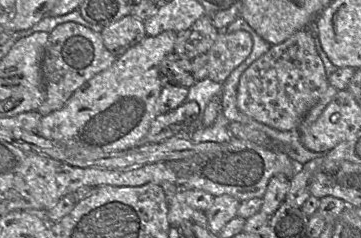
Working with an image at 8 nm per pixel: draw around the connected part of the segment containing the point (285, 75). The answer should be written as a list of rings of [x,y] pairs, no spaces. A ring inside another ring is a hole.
[[[307,29],[297,31],[285,41],[272,45],[242,73],[237,88],[237,107],[248,117],[279,131],[299,129],[308,111],[315,106],[330,86],[324,64],[316,49],[313,34]]]

